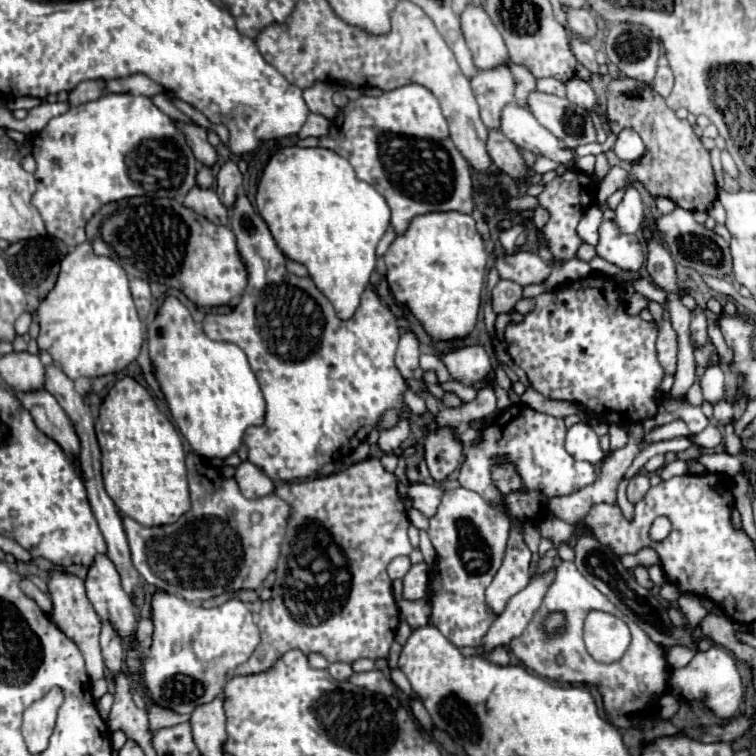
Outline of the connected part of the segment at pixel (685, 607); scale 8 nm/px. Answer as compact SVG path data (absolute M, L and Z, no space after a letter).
M682 594L678 598L678 606L686 620L688 619L688 624L690 624L690 630L694 634L694 630L698 628L698 622L704 618L707 614L720 614L718 607L715 607L712 611L703 610L703 606L700 603L700 598L698 596L692 596L692 594Z

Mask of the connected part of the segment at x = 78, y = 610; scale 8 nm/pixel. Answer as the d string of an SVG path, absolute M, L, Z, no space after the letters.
M50 570L48 572L48 596L52 600L52 612L50 612L50 620L70 638L76 642L76 646L80 648L84 660L86 660L86 672L90 676L90 680L100 680L104 676L104 660L100 654L100 644L98 644L98 636L100 636L100 628L102 622L94 610L94 606L90 604L90 600L86 598L86 588L84 588L84 580L80 580L74 574L62 572L62 570Z

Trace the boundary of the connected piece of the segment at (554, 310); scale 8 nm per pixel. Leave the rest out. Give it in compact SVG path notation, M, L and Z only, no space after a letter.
M590 274L588 278L582 278L582 280L576 280L576 282L568 282L568 284L562 284L558 288L554 288L552 292L542 292L540 296L534 298L536 304L534 308L524 316L522 322L518 324L508 324L506 330L504 330L504 338L506 338L506 344L508 344L508 352L514 360L516 366L520 366L526 376L528 376L528 384L540 392L542 396L550 398L550 400L566 400L566 402L574 402L574 404L580 404L586 408L586 412L594 418L598 418L600 422L606 422L606 424L636 424L636 422L642 422L642 420L648 420L648 418L654 418L658 414L658 406L660 406L660 384L664 380L664 370L658 362L658 354L656 354L656 338L658 338L658 326L652 324L652 322L644 322L640 316L630 316L626 312L626 304L624 304L624 298L618 290L618 286L608 278L608 276L598 276L598 274Z

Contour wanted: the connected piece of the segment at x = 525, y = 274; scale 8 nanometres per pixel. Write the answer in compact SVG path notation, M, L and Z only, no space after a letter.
M514 252L514 254L496 254L494 266L500 278L518 282L520 286L538 284L550 274L550 266L534 252Z

